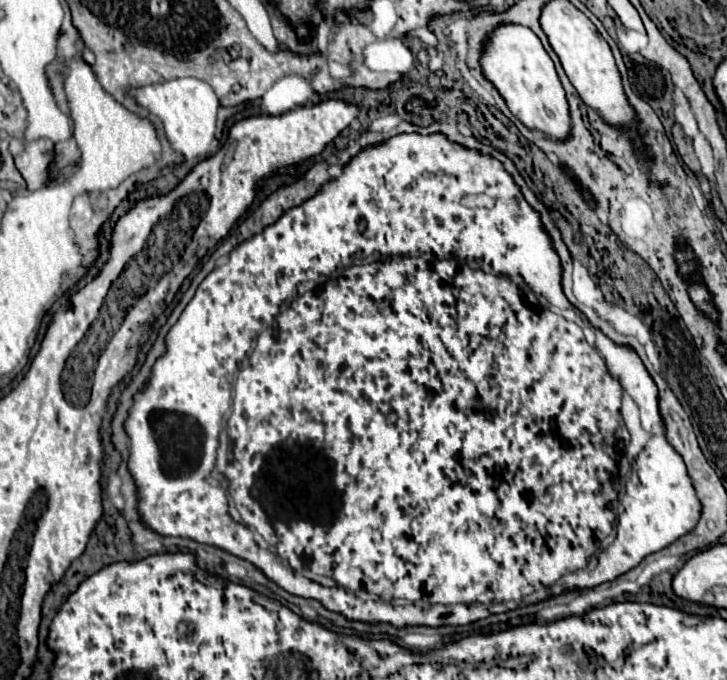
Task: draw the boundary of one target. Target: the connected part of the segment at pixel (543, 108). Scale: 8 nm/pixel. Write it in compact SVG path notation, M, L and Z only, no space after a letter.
M499 23L497 27L493 27L493 31L487 33L481 45L479 65L485 79L495 85L495 89L509 105L509 111L521 123L525 123L533 131L543 131L553 139L569 137L571 121L565 91L555 73L553 61L543 49L539 37L529 27L523 27L519 23Z

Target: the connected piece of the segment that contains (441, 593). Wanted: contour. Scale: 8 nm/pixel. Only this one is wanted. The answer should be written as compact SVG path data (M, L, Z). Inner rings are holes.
M401 133L401 135L395 135L395 137L391 137L391 139L387 139L387 141L383 141L383 143L377 143L377 145L369 145L369 147L365 147L365 149L361 149L361 151L359 151L359 153L357 153L357 155L355 155L355 157L351 157L351 159L349 159L349 161L347 161L347 163L345 163L345 165L343 165L343 173L341 173L341 175L339 175L339 177L335 177L335 179L331 179L331 181L327 181L327 183L325 183L325 185L323 185L323 187L321 187L321 189L319 189L319 191L317 191L317 193L315 193L315 195L313 195L313 197L309 197L309 199L305 199L305 201L303 201L303 203L301 203L301 205L297 205L297 207L291 207L291 209L287 209L287 211L285 211L285 213L283 213L283 215L281 215L281 217L279 217L279 219L277 219L277 221L275 221L275 223L273 223L273 225L267 225L267 227L265 227L265 229L263 229L263 231L261 231L261 233L257 233L257 235L253 235L253 237L249 237L249 239L245 239L245 241L241 241L241 243L239 243L239 245L237 245L237 247L235 247L235 249L233 249L233 251L231 251L231 253L229 253L229 259L227 259L227 263L223 263L223 265L219 265L219 267L215 267L215 269L213 269L213 271L211 271L211 273L209 273L209 275L207 275L207 277L205 277L205 279L203 279L203 281L201 281L201 285L199 285L199 287L197 287L197 293L195 293L195 297L193 297L193 299L191 299L191 301L189 301L189 303L187 303L187 307L185 307L185 309L183 309L183 313L181 313L181 317L179 317L179 319L177 319L177 323L175 323L175 325L173 325L173 327L171 327L171 329L169 329L169 333L167 333L167 335L165 335L165 347L167 347L167 351L165 351L165 353L163 353L163 355L161 355L161 357L159 357L159 359L157 359L157 361L155 361L155 363L153 363L153 367L151 367L151 377L149 377L149 381L147 381L147 383L145 383L145 385L143 385L143 389L141 389L141 391L137 391L137 393L135 393L135 395L133 395L133 405L131 405L131 409L129 409L129 415L127 415L127 421L125 421L125 423L123 423L123 429L125 429L125 433L127 433L127 435L129 435L129 461L127 461L127 469L129 469L129 473L131 473L131 477L133 477L133 481L135 481L135 487L137 487L137 495L139 495L139 501L137 501L137 513L139 513L139 521L141 521L141 523L143 523L143 525L145 525L145 527L149 527L149 529L153 529L153 531L155 531L155 533L159 533L159 535L163 535L163 537L185 537L185 539L193 539L193 541L197 541L197 543L205 543L205 545L213 545L213 547L217 547L217 549L223 549L223 551L227 551L227 553L231 553L231 555L235 555L235 557L239 557L239 559L245 559L245 561L249 561L249 563L253 563L253 565L255 565L255 567L257 567L257 569L259 569L259 571L263 571L263 573L265 573L265 577L267 577L267 579L271 579L271 581L275 581L275 583L277 583L277 585L279 585L279 587L281 587L281 589L285 589L285 591L287 591L287 593L291 593L291 595L297 595L297 597L305 597L305 599L317 599L317 601L319 601L319 603L321 603L321 605L323 605L323 607L325 607L325 609L329 609L329 611L335 611L335 613L339 613L339 615L343 615L343 617L345 617L345 619L349 619L349 621L363 621L363 623L391 623L391 625L393 625L393 627L397 627L397 629L401 629L401 627L409 627L409 625L427 625L427 627L443 627L443 625L469 625L469 623L475 623L475 621L479 621L479 619L481 619L481 617L483 617L483 615L481 615L481 607L485 607L485 609L489 609L489 607L491 607L491 605L495 605L495 603L507 603L507 601L515 601L515 603L521 603L521 601L523 601L523 599L525 599L525 597L527 597L527 595L533 595L533 593L535 593L535 591L543 591L543 589L549 589L549 587L551 587L551 585L555 585L555 583L557 583L557 581L559 581L559 579L563 579L563 577L565 577L565 575L569 575L569 573L577 573L577 583L575 583L575 585L573 585L573 587L577 587L577 589L587 589L587 587L595 587L595 585L601 585L601 583L607 583L607 581L613 581L613 579L615 579L615 577L619 577L619 575L623 575L623 573L627 573L627 571L631 571L631 569L633 569L633 567L637 567L637 565L639 565L639 563L641 563L641 559L643 559L643 557L647 557L647 555L651 555L651 553L655 553L655 551L661 551L661 549L665 549L665 547L669 547L669 545L671 545L671 543L675 543L675 541L677 541L677 539L681 539L681 537L683 537L683 535L687 535L687 531L693 531L693 529L695 529L695 523L699 523L699 515L701 515L701 511L703 511L703 505L701 505L701 503L699 503L699 497L697 497L697 495L695 495L695 487L693 487L693 483L691 483L691 479L689 479L689 475L687 475L687 467L685 467L685 463L683 463L683 457L681 457L681 455L679 455L679 453L677 453L677 451L675 451L675 449L673 449L673 447L671 447L671 445L669 445L669 443L667 443L667 437L665 437L665 435L663 435L663 421L661 421L661 415L659 415L659 389L657 389L657 385L655 385L655 381L653 381L653 379L651 379L651 375L649 375L649 373L647 373L647 369L645 369L645 365L643 365L643 363L641 363L641 359L639 359L639 355L637 355L637 353L635 353L635 349L633 349L633 347L627 347L627 345L619 345L619 343L615 343L615 341L611 341L611 339L609 339L609 337L607 337L607 335L603 335L603 333L599 333L599 335L597 335L597 341L595 341L595 347L597 347L597 349L595 349L595 347L593 347L593 345L589 345L589 343L587 343L587 341L585 341L585 339L583 339L583 333L581 333L581 329L579 329L579 327L577 327L577 325L575 325L575 323L573 323L573 321L567 321L567 319L565 319L565 317L561 317L561 315L555 315L555 313L551 313L551 311L549 311L549 309L547 309L547 307L543 307L543 305L541 305L541 301L539 301L539 295L545 295L545 297L549 297L549 303L551 303L551 305L563 305L563 301L565 301L565 297L563 297L563 287L561 287L561 273L563 273L563 267L561 267L561 261L559 261L559 255L557 255L557 251L555 251L555 247L553 247L553 243L551 243L551 237L549 237L549 235L547 235L547 231L545 231L545 227L543 227L543 223L541 223L541 215L539 215L539 213L537 213L537 211L535 211L535 209L533 209L533 207L531 207L531 205L529 205L529 203L527 203L527 201L525 201L525 197L523 197L523 193L521 193L521 189L519 189L519 185L517 185L517 183L515 183L515 181L513 181L513 177L511 177L511 175L509 175L509 173L507 173L507 171L505 171L505 167L503 167L503 165L501 165L501 161L497 161L497 159L495 159L495 157L491 157L491 155L487 155L487 153L481 153L481 151L477 151L477 149L469 149L469 147L463 147L463 145L459 145L459 143L455 143L455 141L449 141L449 139L447 139L447 135L445 135L445 133L431 133L431 135L421 135L421 133ZM355 255L363 255L363 257L371 257L371 259L373 259L373 261L371 261L371 263L361 263L361 265L353 265L353 259L355 259ZM471 261L477 261L477 267L479 267L479 265L481 265L481 267L483 267L483 269L477 269L477 267L475 267L475 269L473 269L473 267L469 267L469 265L467 265L467 263L471 263ZM303 281L325 281L325 283L319 283L319 285L315 285L315 287L313 287L313 289L309 289L309 291L305 291L305 293L303 293L303 295L299 295L299 293L297 293L297 287L299 287L299 285L301 285L301 283L303 283ZM253 341L255 341L255 349L253 349L253 351L251 351L251 355L249 355L249 357L247 357L247 361L245 361L245 365L243 365L243 367L241 367L241 369L239 369L239 373L237 373L237 367L239 367L239 361L241 361L241 359L243 359L243 357L245 357L245 355L247 355L247 353L249 353L249 349L251 349L251 345L253 345ZM235 373L237 373L237 381L235 381L235 393L233 393L233 409L231 409L231 415L229 415L229 419L227 419L227 435L229 435L229 441L231 441L231 449L233 449L233 461L231 461L231 463L229 463L229 465L227 465L227 471L225 471L225 477L227 477L227 481L229 481L229 495L231 495L231 499L233 499L233 503L235 503L235 507L237 507L237 511L239 511L239 515L241 515L241 519L243 519L243 525L241 525L241 523L237 523L237 521L233 521L233 519L231 519L231 515L229 515L229 511L227 511L227 497L225 497L225 491L223 491L223 489L221 489L221 487L215 487L215 485L211 485L211 479L209 479L209 477L211 477L211 473L213 473L213 469L215 469L215 451L217 451L217 445L219 445L219 433L221 433L221 423L223 423L223 419L225 419L225 415L227 415L227 411L229 411L229 407L231 407L231 381L233 381L233 377L235 377ZM629 432L630 432L630 434L631 434L631 436L635 436L635 435L639 435L639 434L640 434L640 435L642 435L642 434L643 434L643 436L647 436L647 437L649 437L649 440L648 440L648 442L647 442L647 447L645 447L645 449L643 449L643 451L641 451L641 455L639 455L639 457L637 457L637 461L635 461L635 465L633 465L633 473L631 473L631 477L629 477L629 483L627 483L627 489L625 489L625 491L627 491L627 493L625 493L625 497L623 497L623 507L625 507L625 509L623 509L623 513L621 513L621 515L619 515L619 517L617 517L617 505L619 505L619 501L617 501L617 495L619 495L619 465L621 465L621 463L625 463L625 461L627 461L627 457L625 457L625 451L627 451L627 443L629 443ZM611 519L613 519L613 521L615 521L615 519L617 519L617 521L615 521L615 531L617 531L617 535L615 535L615 541L613 541L613 543L611 543L611 545L609 545L609 547L607 547L607 549L603 549L603 551L601 551L601 553L597 553L597 551L599 551L599 547L601 547L601 541L605 541L605 539L607 539L607 535L609 535L609 533L613 533L613 529L611 529ZM591 521L593 521L593 523L595 523L595 529L597 529L597 533L592 533L592 532L591 532ZM245 525L247 525L247 527L249 527L249 529L253 529L253 531L257 531L257 533L259 533L259 535L261 535L261 537L263 537L263 539L265 539L265 541L267 541L267 543L269 543L269 545L271 545L271 547L273 547L273 549L263 549L263 547L255 547L255 541L253 541L253 533L251 533L251 531L249 531L249 529L247 529L247 527L245 527ZM595 557L597 557L597 565L595 565L595 569L593 569L593 571L589 571L589 573L587 573L587 569L589 569L589 565L593 565L593 559L595 559ZM303 567L311 567L311 571L313 571L313 573L317 573L317 575L323 575L323 577L331 577L331 579L333 579L333 581L335 581L335 583L337 583L337 589L329 589L329 587L321 587L321 585L319 585L319 583L315 583L315 581L311 581L311 579L307 579L307 577L303 577L303 575L293 575L293 571L301 571L301 569L303 569ZM357 591L365 591L365 593L371 593L371 595L377 595L377 597L379 597L379 599L373 599L373 597L369 597L369 595L367 595L367 597L359 597L359 595L355 595L355 593L357 593ZM395 599L401 599L401 601L407 601L407 603L403 603L403 605L397 605L397 607L391 607L391 603L389 603L389 601L395 601Z

